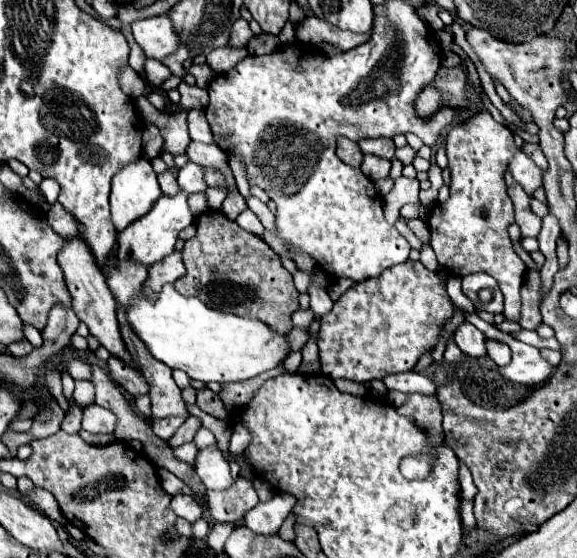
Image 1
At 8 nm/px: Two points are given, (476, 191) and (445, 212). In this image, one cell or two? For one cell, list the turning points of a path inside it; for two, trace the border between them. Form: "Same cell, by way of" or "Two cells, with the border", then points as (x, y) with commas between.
Same cell, by way of (470, 207)

